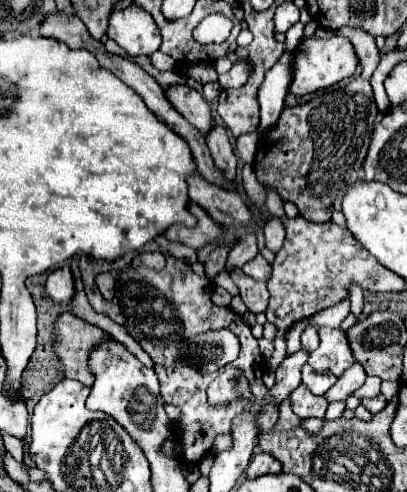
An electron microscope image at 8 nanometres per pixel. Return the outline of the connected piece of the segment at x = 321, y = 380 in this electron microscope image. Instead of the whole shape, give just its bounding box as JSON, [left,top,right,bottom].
[302,365,338,395]

